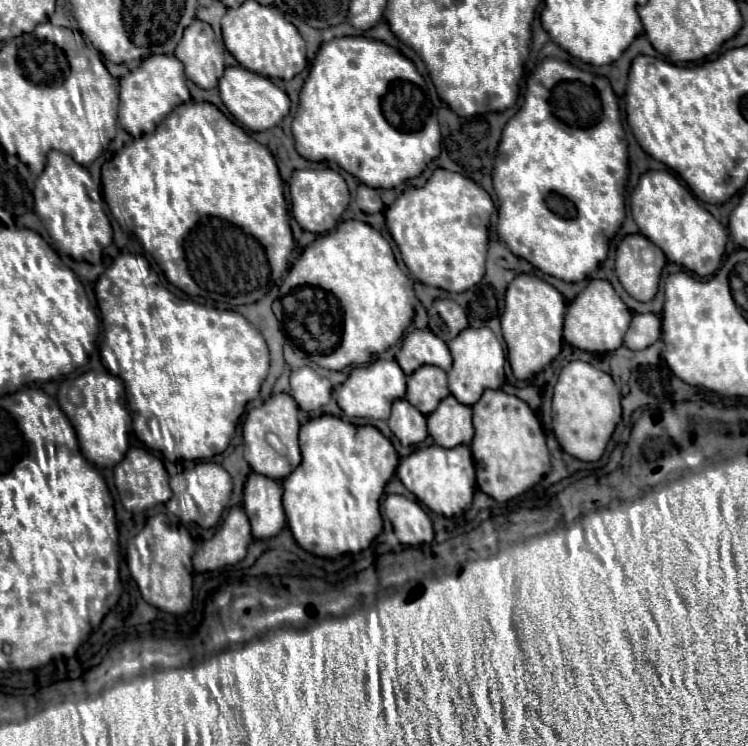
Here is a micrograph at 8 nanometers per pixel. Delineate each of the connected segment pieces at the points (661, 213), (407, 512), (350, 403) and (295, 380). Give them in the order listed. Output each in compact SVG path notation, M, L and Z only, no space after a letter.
M650 170L642 174L632 196L632 216L640 232L658 244L670 262L676 262L698 276L710 276L720 268L728 230L704 210L692 192L680 184L680 180L668 170Z
M388 494L384 500L384 512L402 544L418 546L434 540L432 522L428 514L418 506L418 502L402 494Z
M374 360L368 366L354 368L350 376L334 392L338 406L346 416L376 418L376 420L386 420L390 416L392 402L404 398L404 394L406 394L406 374L402 372L402 368L398 368L396 360Z
M310 366L292 370L290 386L292 386L292 396L294 396L296 404L306 412L322 408L324 404L328 404L328 400L332 396L330 380L320 376Z

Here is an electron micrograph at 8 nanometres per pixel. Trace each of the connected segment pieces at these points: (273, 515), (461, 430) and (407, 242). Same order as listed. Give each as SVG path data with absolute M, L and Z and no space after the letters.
M250 472L244 488L244 508L250 516L254 538L272 538L286 526L282 486L274 478Z
M452 394L446 396L446 400L428 416L428 432L442 448L470 444L474 436L472 408L460 404Z
M444 168L434 170L430 180L420 188L406 188L394 204L384 210L386 226L390 236L400 248L402 260L408 266L410 274L428 286L442 288L446 292L466 292L476 286L484 276L484 262L486 262L486 246L488 246L488 224L490 214L494 210L494 202L490 194L478 186L474 180L450 172Z

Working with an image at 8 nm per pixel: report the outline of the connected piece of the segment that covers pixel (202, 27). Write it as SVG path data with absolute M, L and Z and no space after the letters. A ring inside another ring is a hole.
M194 20L186 28L176 48L176 58L184 64L186 76L200 88L214 88L223 76L225 49L210 24Z

